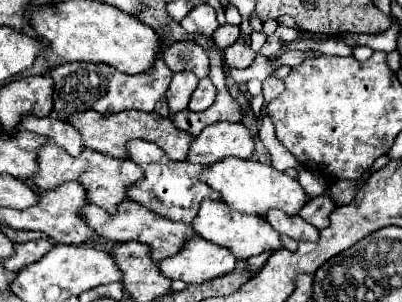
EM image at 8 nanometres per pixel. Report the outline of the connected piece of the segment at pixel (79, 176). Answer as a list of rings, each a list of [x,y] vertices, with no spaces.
[[[50,142],[40,148],[38,166],[40,166],[40,172],[34,176],[34,184],[40,190],[52,190],[52,188],[58,188],[64,182],[76,180],[76,182],[86,186],[88,200],[96,206],[106,208],[110,214],[116,212],[116,204],[120,204],[124,198],[128,198],[128,188],[132,184],[136,184],[142,178],[142,172],[144,172],[130,158],[118,160],[118,158],[112,158],[112,156],[96,152],[96,150],[88,150],[88,148],[84,148],[84,152],[78,158],[72,158],[72,156],[64,154],[62,148],[58,148],[56,144],[50,144]]]

